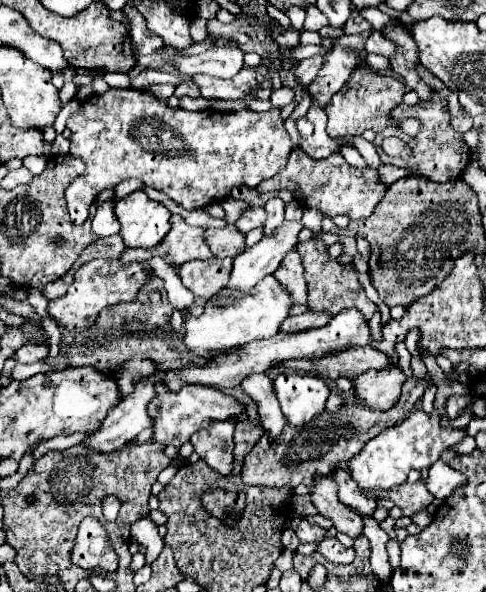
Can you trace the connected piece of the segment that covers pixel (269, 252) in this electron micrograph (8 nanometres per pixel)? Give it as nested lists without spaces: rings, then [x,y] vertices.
[[[283,221],[269,237],[263,237],[257,245],[235,257],[229,289],[247,291],[265,275],[271,275],[283,261],[283,257],[297,245],[297,237],[305,229],[303,221]]]

